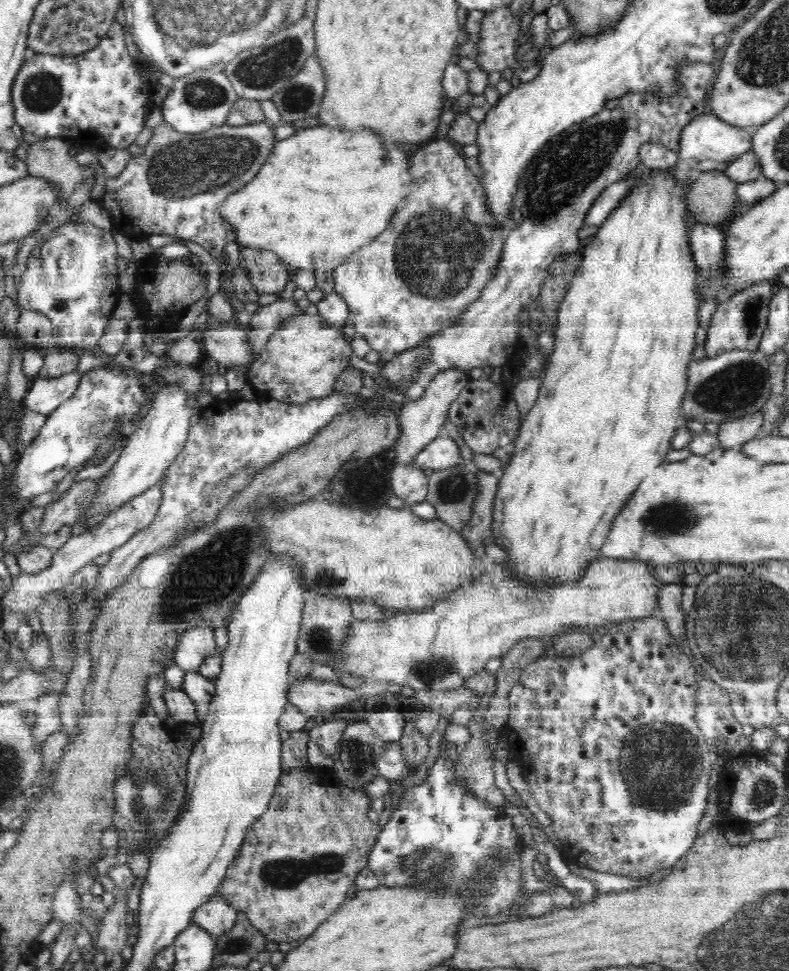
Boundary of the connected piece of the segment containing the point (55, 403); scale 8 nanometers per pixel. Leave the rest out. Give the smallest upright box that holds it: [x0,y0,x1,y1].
[24,369,83,417]

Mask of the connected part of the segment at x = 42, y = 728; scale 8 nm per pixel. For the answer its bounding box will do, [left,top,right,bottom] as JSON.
[24,694,62,746]

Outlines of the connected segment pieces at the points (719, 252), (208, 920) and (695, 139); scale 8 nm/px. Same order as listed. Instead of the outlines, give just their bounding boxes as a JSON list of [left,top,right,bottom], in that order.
[[688,222,724,276],[191,893,236,938],[679,114,752,174]]

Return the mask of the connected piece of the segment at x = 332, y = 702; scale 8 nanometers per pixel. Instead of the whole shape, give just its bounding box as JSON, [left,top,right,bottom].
[288,677,356,716]

